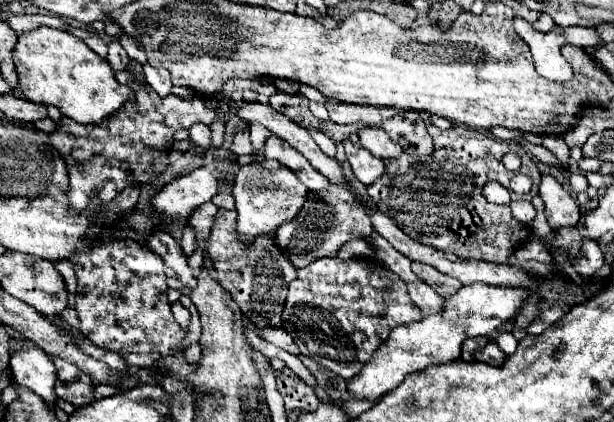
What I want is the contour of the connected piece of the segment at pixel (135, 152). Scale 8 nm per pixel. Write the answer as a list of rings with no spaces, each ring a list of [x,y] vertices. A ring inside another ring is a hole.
[[[130,62],[132,64],[132,72],[116,72],[116,80],[120,82],[120,84],[124,84],[124,86],[130,86],[132,90],[134,90],[134,102],[126,102],[116,114],[112,114],[110,116],[110,120],[106,118],[102,124],[76,124],[74,120],[68,120],[66,116],[56,124],[56,130],[54,132],[48,132],[48,138],[50,138],[50,144],[60,152],[60,156],[64,158],[64,162],[66,162],[66,168],[68,168],[68,178],[70,178],[70,188],[68,188],[68,200],[70,200],[70,208],[74,210],[74,212],[84,212],[86,208],[88,208],[88,204],[90,202],[100,202],[100,204],[108,204],[108,202],[112,202],[124,188],[130,188],[130,186],[140,186],[140,184],[150,184],[150,180],[154,180],[158,174],[162,174],[164,172],[164,168],[166,168],[166,160],[168,160],[168,154],[170,154],[170,148],[172,148],[172,142],[174,142],[174,134],[180,130],[180,128],[190,128],[194,122],[204,122],[204,124],[212,124],[212,120],[216,118],[216,112],[214,110],[208,110],[206,106],[204,106],[204,100],[200,100],[200,98],[194,98],[194,100],[190,100],[190,102],[186,102],[186,100],[180,100],[178,96],[174,96],[174,94],[168,94],[166,98],[160,98],[152,88],[148,88],[148,86],[144,86],[144,84],[136,84],[134,80],[132,80],[132,76],[140,76],[142,80],[144,80],[144,76],[142,76],[142,64],[138,64],[138,62]],[[152,154],[158,154],[158,158],[152,162]]]

